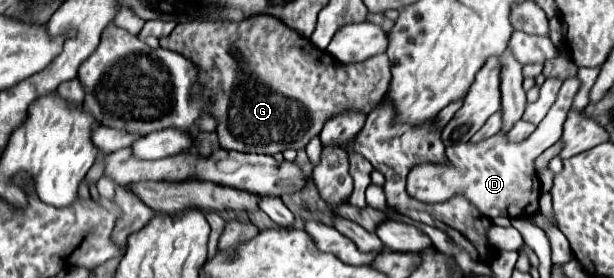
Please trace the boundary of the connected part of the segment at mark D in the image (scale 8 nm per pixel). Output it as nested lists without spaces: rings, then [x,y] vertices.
[[[566,79],[558,91],[554,105],[542,119],[538,129],[522,143],[510,143],[498,133],[480,143],[458,143],[446,147],[450,165],[416,165],[408,175],[408,193],[424,203],[440,203],[452,195],[466,195],[488,217],[522,217],[540,213],[540,181],[536,177],[534,159],[562,137],[562,121],[570,111],[572,99],[580,87],[578,79]]]

